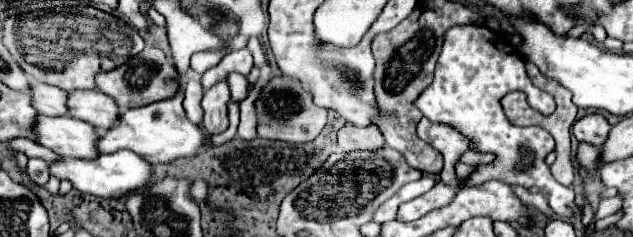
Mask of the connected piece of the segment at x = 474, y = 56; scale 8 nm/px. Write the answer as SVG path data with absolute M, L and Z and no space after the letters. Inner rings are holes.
M458 25L450 27L444 33L444 45L436 63L434 81L422 91L422 95L414 101L414 105L428 119L458 127L464 135L470 137L474 151L496 155L496 159L490 165L480 165L480 169L474 175L464 179L468 185L484 183L488 179L502 179L504 183L518 183L526 189L536 187L540 191L546 191L546 199L556 214L570 218L575 213L575 208L572 207L574 191L570 187L560 185L548 171L548 165L544 163L544 157L554 149L554 137L544 127L538 125L532 127L510 125L500 105L500 99L510 91L526 93L528 105L546 117L552 115L556 109L554 97L532 85L524 69L524 59L516 53L512 45L506 43L504 35L496 37L496 33L490 31L488 27ZM522 147L534 153L534 161L530 165L520 163Z

